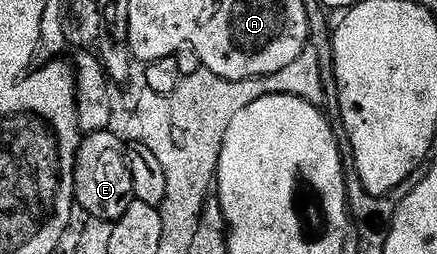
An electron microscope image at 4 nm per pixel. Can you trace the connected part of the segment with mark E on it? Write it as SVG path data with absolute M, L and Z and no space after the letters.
M110 131L88 132L81 137L74 167L74 199L77 207L95 220L119 220L134 198L132 174L126 161L126 148Z

